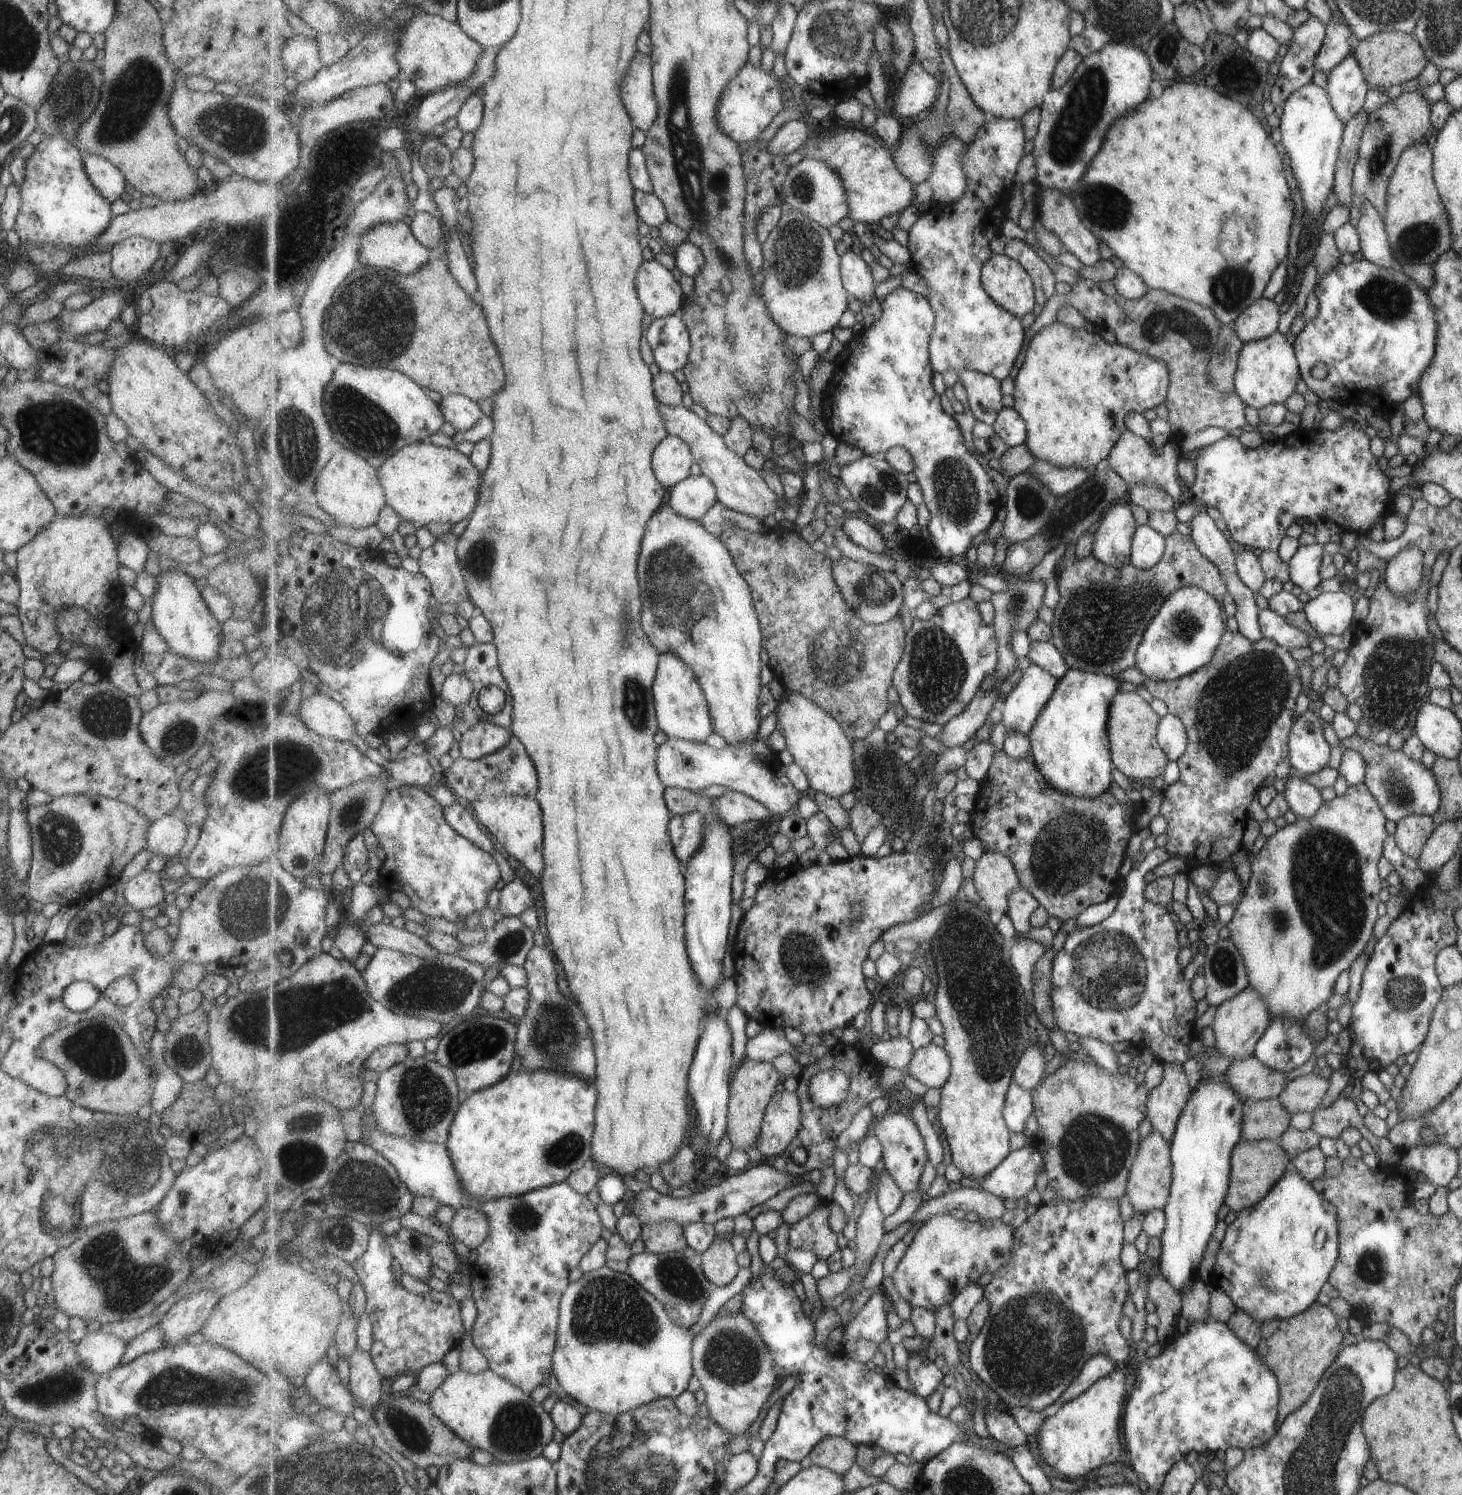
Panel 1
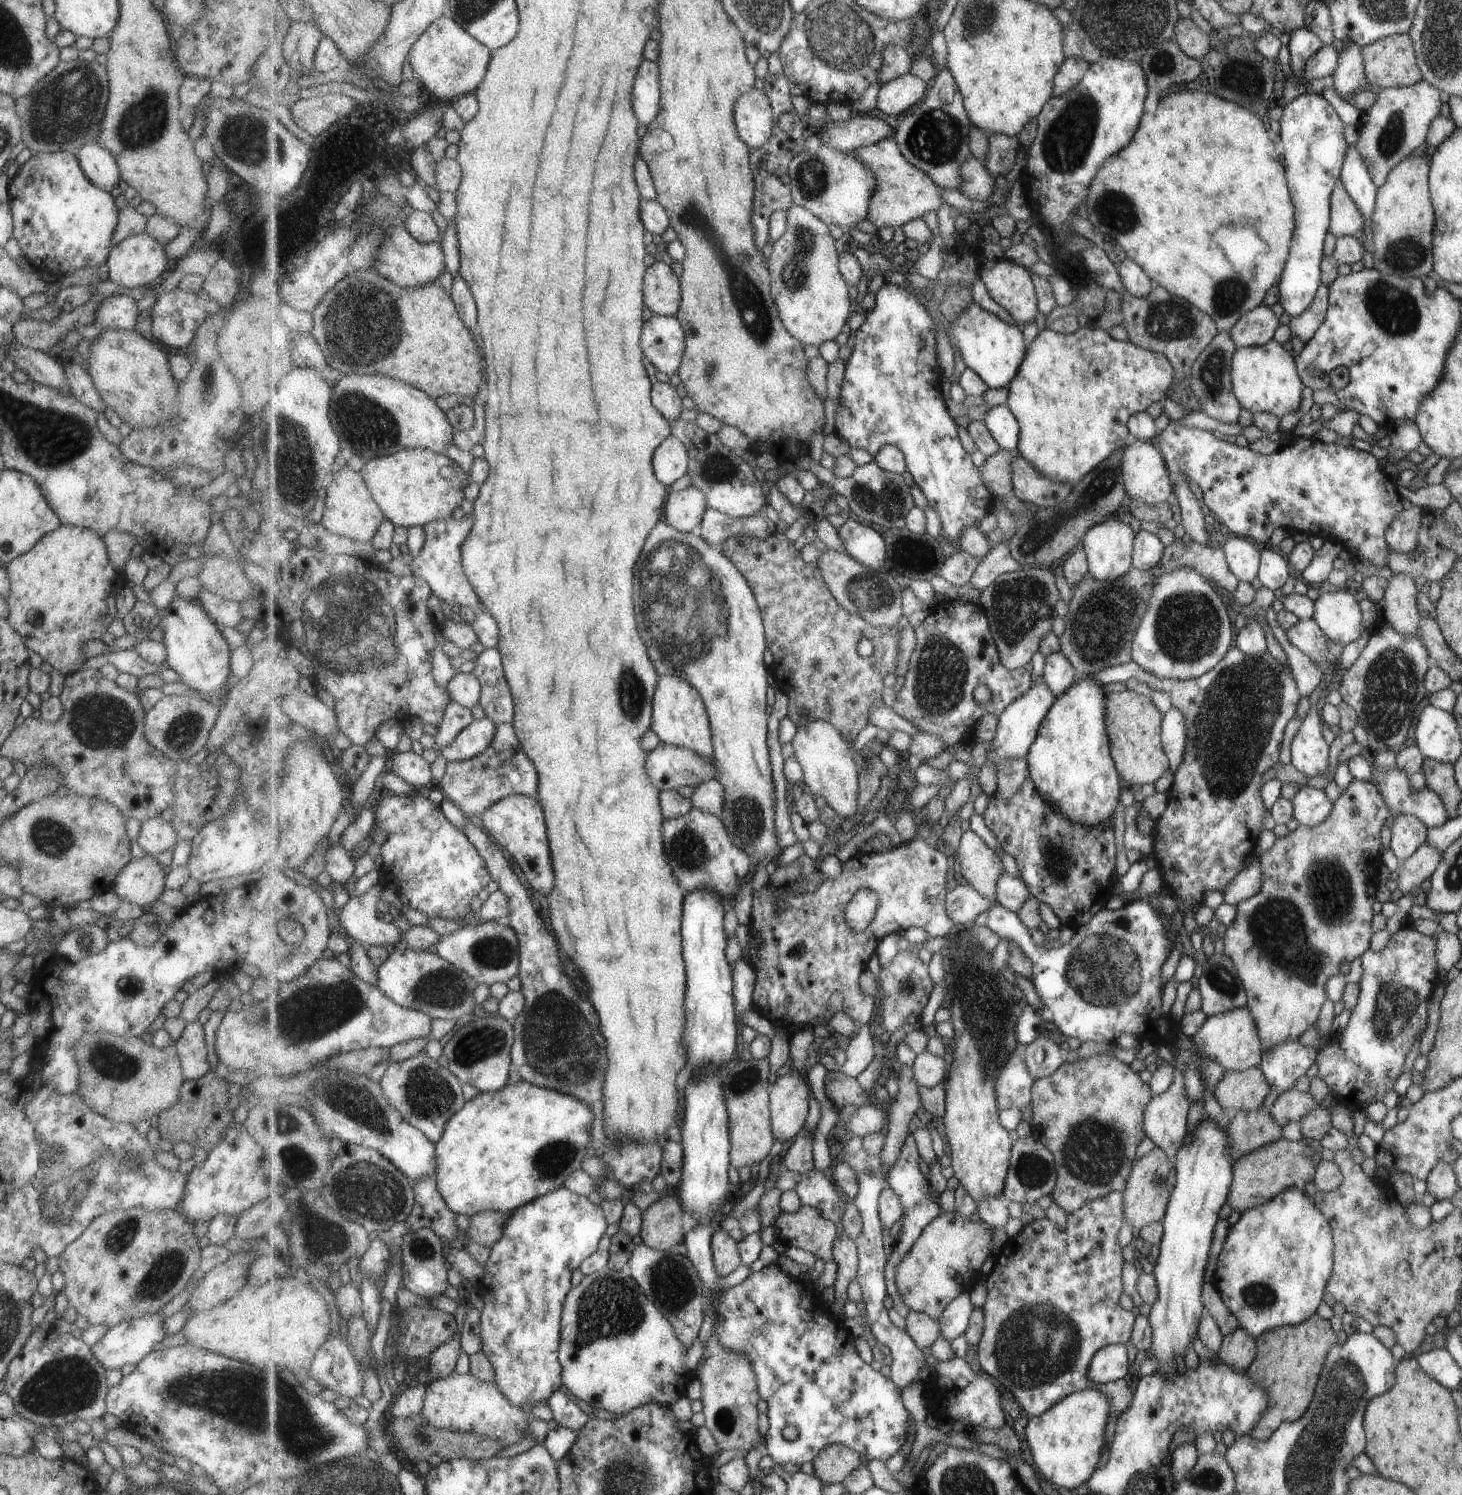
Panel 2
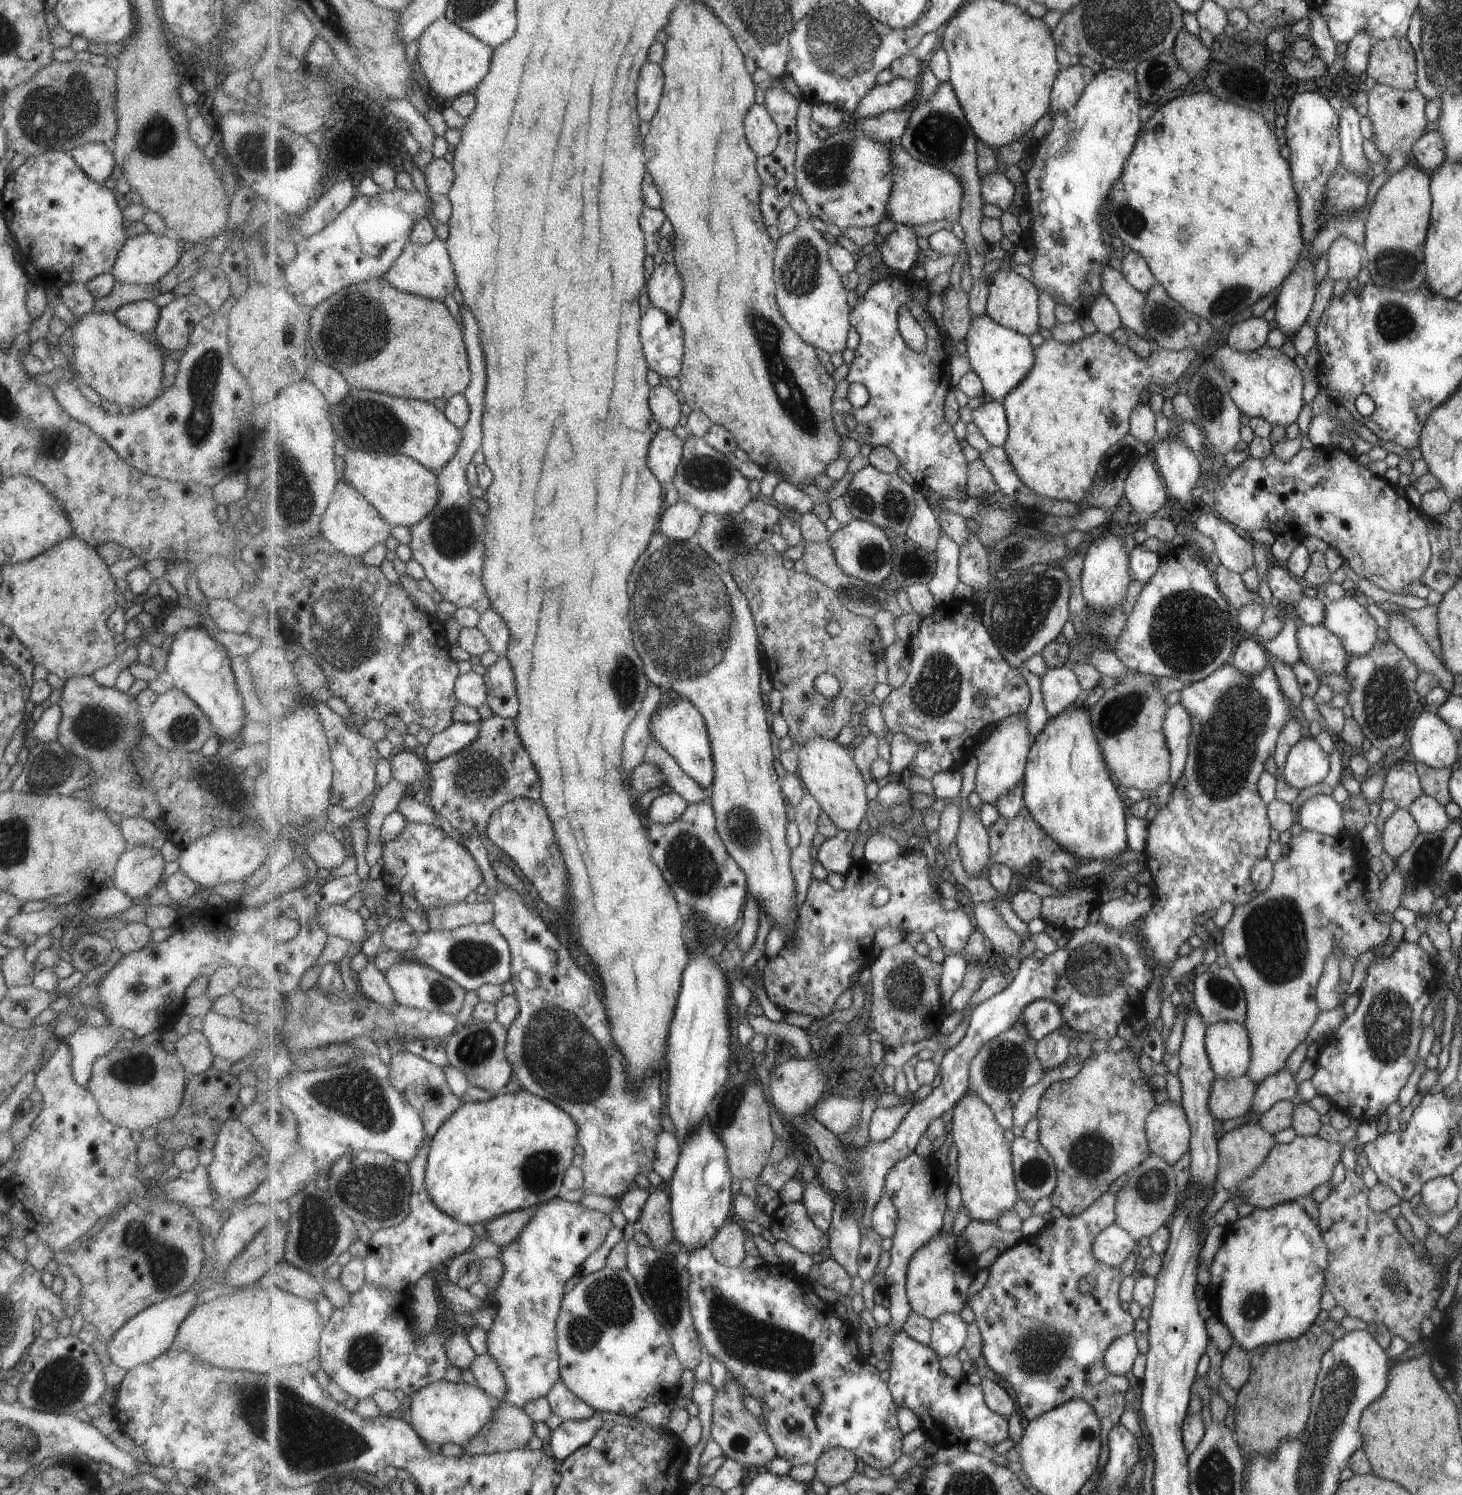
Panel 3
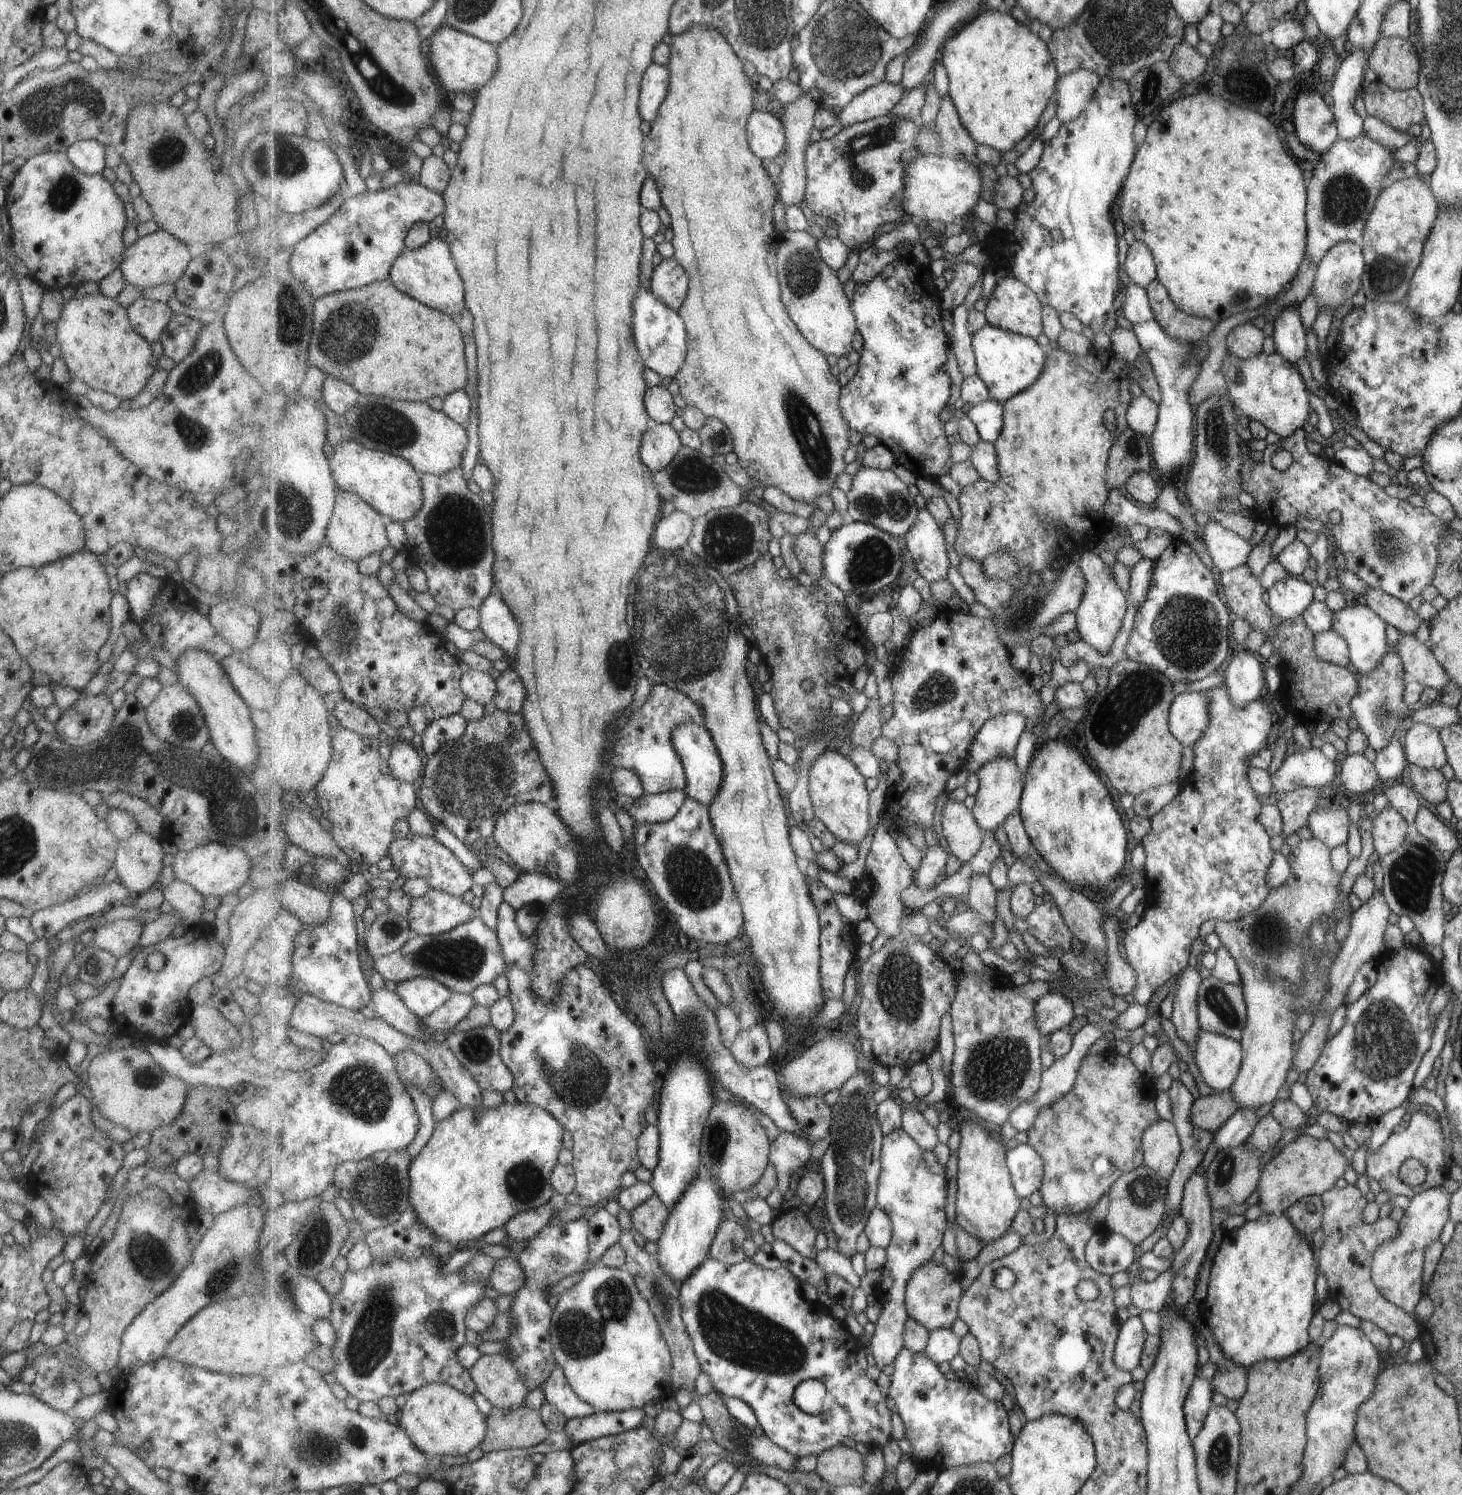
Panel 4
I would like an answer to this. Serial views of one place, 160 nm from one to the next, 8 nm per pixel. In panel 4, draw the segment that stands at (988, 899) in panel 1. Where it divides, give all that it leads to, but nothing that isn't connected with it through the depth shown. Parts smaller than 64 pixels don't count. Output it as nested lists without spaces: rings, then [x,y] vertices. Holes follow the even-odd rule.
[[[947,797],[941,822],[951,854],[957,855],[964,863],[973,860],[982,849],[985,833],[973,810],[969,810],[962,802],[953,802]]]

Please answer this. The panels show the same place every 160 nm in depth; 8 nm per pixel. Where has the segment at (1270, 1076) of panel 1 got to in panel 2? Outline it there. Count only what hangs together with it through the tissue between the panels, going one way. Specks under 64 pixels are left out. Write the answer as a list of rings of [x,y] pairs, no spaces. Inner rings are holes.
[[[1257,1066],[1239,1072],[1225,1071],[1214,1095],[1222,1111],[1232,1114],[1258,1109],[1269,1089],[1265,1075]]]

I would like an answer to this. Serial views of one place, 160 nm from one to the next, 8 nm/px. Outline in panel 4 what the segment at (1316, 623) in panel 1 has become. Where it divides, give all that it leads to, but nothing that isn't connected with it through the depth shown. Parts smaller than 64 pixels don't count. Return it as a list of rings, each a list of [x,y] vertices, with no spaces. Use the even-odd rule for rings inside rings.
[[[1349,605],[1349,607],[1345,606],[1341,610],[1331,613],[1330,629],[1345,639],[1348,659],[1360,675],[1373,673],[1375,668],[1381,664],[1383,656],[1387,653],[1385,651],[1387,648],[1386,625],[1367,605]]]

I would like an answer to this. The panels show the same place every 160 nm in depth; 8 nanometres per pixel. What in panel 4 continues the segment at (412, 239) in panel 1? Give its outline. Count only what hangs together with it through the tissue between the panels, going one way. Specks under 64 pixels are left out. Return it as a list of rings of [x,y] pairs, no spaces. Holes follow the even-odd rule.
[[[432,238],[425,246],[415,250],[405,247],[392,266],[390,278],[399,290],[455,318],[457,314],[461,314],[463,308],[467,308],[465,281],[461,277],[458,262],[454,259],[450,243],[446,239]]]

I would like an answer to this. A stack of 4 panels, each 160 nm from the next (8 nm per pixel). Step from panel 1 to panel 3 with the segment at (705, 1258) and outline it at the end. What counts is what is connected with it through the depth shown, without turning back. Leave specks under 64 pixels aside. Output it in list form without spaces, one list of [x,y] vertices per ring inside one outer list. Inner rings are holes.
[[[725,1224],[711,1241],[715,1258],[728,1267],[740,1267],[745,1260],[747,1232],[741,1225]]]

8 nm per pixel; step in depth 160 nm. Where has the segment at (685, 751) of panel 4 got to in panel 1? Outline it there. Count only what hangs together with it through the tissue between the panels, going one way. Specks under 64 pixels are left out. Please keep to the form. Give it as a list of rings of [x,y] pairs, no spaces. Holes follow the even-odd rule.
[[[660,654],[658,677],[655,679],[654,696],[659,728],[669,739],[705,742],[714,732],[710,703],[699,684],[695,671],[678,654]]]

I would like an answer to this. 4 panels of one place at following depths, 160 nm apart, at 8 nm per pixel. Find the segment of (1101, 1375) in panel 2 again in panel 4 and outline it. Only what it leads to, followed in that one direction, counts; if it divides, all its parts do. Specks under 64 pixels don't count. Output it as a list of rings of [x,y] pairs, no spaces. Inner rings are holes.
[[[1138,1316],[1128,1317],[1121,1324],[1117,1340],[1114,1342],[1113,1364],[1128,1372],[1139,1365],[1147,1335]]]

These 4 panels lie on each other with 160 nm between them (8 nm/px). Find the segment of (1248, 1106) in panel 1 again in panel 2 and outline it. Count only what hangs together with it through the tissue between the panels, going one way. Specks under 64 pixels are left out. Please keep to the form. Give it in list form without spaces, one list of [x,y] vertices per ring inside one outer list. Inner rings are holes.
[[[1264,1105],[1254,1111],[1233,1112],[1225,1128],[1230,1136],[1230,1157],[1235,1160],[1245,1153],[1250,1153],[1263,1145],[1277,1141],[1282,1136],[1282,1127],[1274,1121],[1274,1117],[1270,1114],[1270,1107]]]

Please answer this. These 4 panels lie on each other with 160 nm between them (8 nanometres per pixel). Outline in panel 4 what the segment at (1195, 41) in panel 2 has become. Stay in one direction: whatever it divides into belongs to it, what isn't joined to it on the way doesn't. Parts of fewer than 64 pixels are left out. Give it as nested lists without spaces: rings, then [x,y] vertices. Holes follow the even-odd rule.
[[[1181,41],[1167,60],[1171,72],[1180,80],[1181,84],[1191,83],[1205,70],[1207,59],[1197,52],[1196,47]]]

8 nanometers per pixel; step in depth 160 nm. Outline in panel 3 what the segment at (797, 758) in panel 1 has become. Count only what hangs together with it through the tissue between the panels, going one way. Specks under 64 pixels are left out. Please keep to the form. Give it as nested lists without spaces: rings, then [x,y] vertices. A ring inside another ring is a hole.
[[[815,737],[798,748],[799,777],[804,782],[807,793],[821,803],[822,810],[836,822],[841,831],[862,830],[869,810],[865,792],[867,782],[847,746],[842,746],[836,739]]]

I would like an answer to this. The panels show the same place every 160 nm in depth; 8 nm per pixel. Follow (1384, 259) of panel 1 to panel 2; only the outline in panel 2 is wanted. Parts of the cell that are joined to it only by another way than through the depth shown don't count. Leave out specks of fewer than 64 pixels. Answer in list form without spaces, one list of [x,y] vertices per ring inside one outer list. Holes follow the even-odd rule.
[[[1351,145],[1346,149],[1346,156],[1342,160],[1341,177],[1339,182],[1345,187],[1351,200],[1355,203],[1358,213],[1364,220],[1361,242],[1365,252],[1372,252],[1372,214],[1374,211],[1374,200],[1376,186],[1371,182],[1364,161]]]

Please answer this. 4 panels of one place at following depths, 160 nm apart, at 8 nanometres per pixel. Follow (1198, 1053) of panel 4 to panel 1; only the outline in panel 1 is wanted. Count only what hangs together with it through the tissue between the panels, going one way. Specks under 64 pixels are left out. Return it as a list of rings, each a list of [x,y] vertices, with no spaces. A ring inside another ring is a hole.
[[[1247,986],[1241,992],[1237,992],[1235,996],[1223,1000],[1215,1008],[1214,1016],[1208,1027],[1214,1034],[1214,1046],[1219,1050],[1219,1055],[1232,1061],[1242,1061],[1243,1058],[1253,1056],[1255,1045],[1266,1032],[1270,1020],[1270,1012],[1267,1010],[1266,1003],[1263,1002],[1262,996]]]

